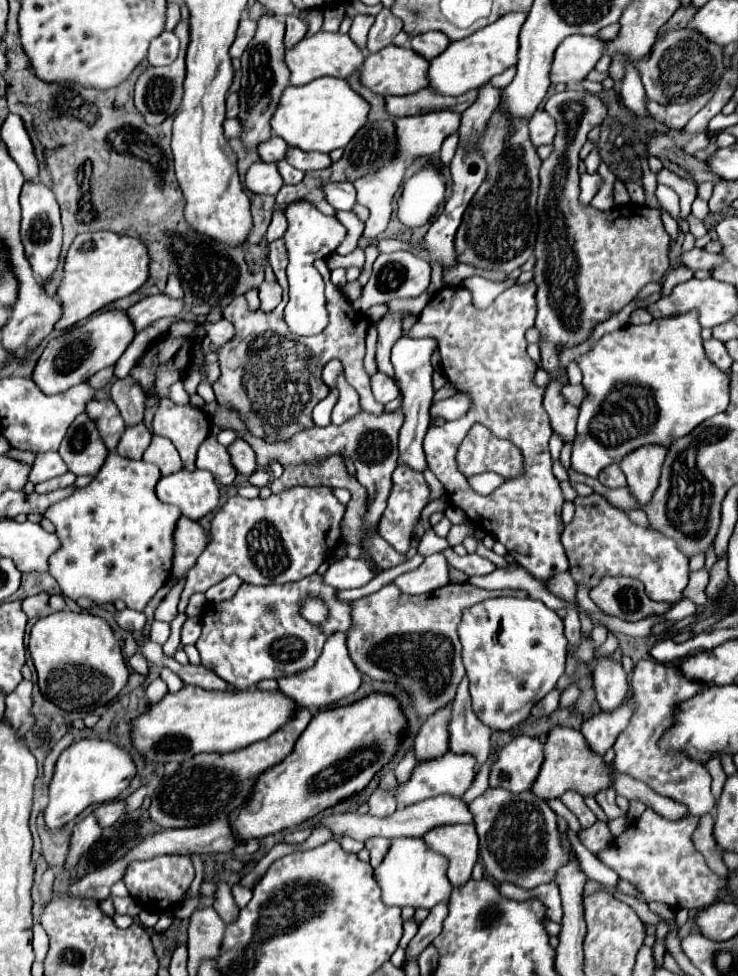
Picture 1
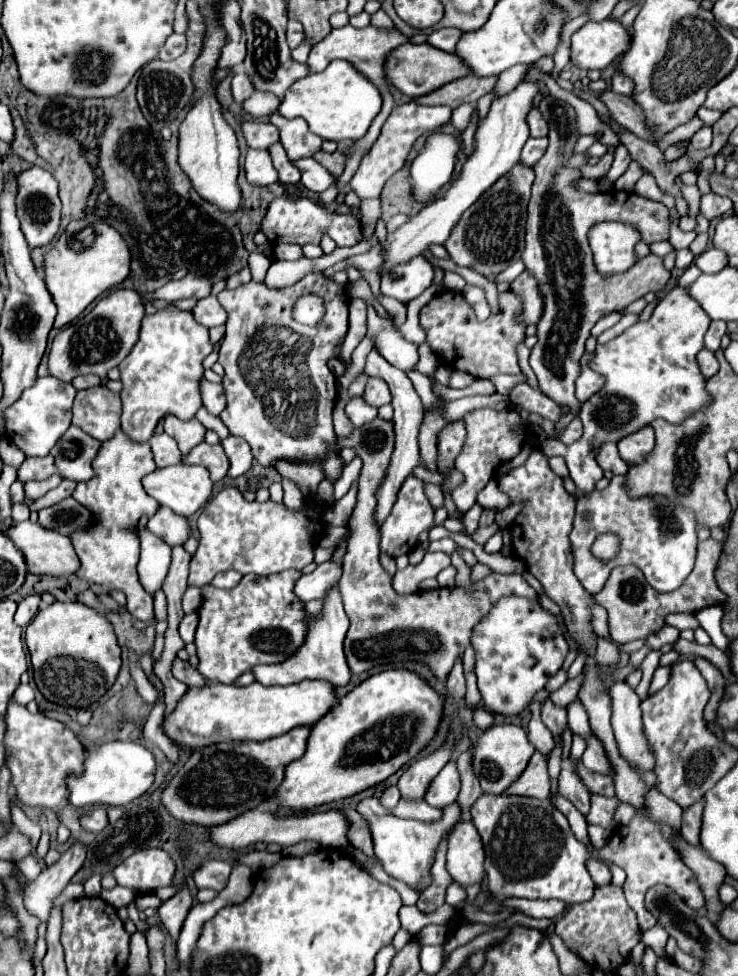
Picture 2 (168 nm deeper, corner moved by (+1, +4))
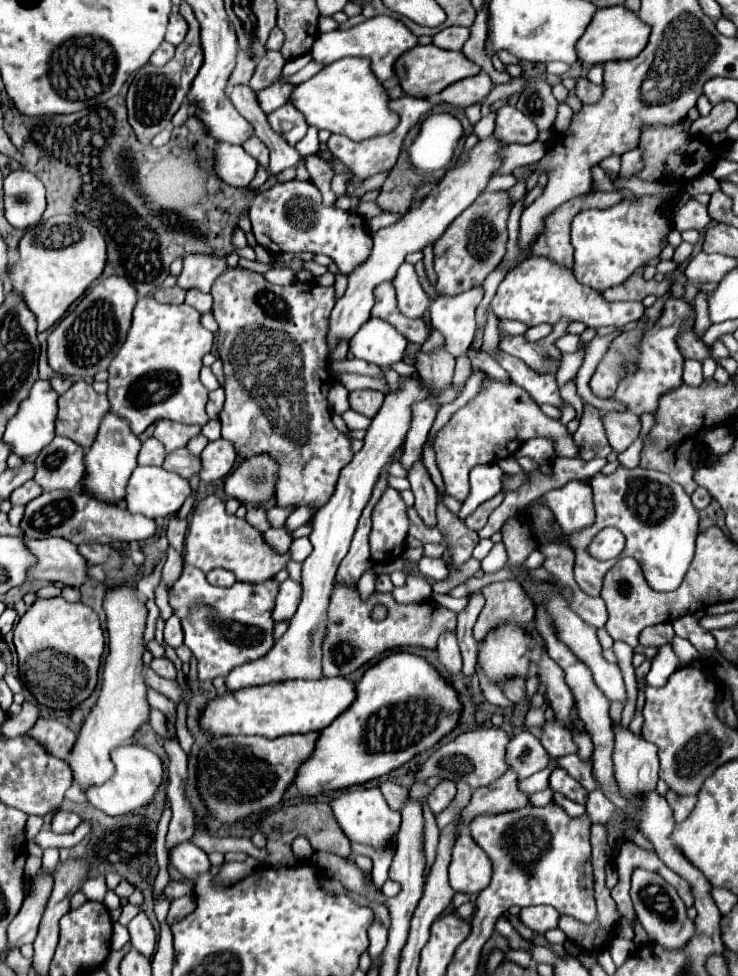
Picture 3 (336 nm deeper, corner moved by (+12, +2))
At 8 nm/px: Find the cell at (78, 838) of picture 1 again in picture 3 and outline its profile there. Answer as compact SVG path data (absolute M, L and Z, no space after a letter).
M51 874L35 878L35 892L31 898L25 898L19 914L7 928L7 938L11 948L21 948L27 942L33 942L37 936L37 928L41 922L41 910L45 910L45 898L49 898Z

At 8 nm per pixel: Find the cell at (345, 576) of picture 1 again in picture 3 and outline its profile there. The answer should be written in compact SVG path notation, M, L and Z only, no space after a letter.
M287 578L279 586L279 596L277 596L277 604L275 604L275 610L273 610L273 620L275 622L291 620L297 606L299 606L299 600L301 600L301 584Z

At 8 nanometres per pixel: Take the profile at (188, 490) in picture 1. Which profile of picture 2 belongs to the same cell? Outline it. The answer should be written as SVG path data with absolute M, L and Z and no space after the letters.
M188 464L156 468L148 476L144 476L142 484L144 484L144 490L154 500L158 500L162 506L166 504L168 508L172 508L180 516L192 516L196 510L206 506L208 500L212 498L212 486L214 486L208 470L204 466L188 466Z

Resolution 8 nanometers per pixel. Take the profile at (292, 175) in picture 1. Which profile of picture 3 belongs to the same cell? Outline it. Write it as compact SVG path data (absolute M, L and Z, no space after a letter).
M257 136L247 138L245 144L243 144L243 148L245 148L245 152L251 154L259 164L263 164L263 166L269 168L269 150L267 150L267 146L265 146Z

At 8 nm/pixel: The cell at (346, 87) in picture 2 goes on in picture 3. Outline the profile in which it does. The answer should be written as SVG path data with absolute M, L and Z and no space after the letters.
M343 58L325 66L311 80L299 84L289 100L307 118L307 124L343 134L353 142L375 138L391 132L399 124L399 116L389 108L389 94L385 86L373 76L369 58Z

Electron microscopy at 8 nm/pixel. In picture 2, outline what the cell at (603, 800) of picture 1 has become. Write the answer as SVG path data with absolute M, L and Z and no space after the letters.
M578 764L578 774L580 774L582 782L586 784L586 788L592 794L602 794L602 796L608 796L608 798L614 796L614 782L608 780L608 776L600 776L600 774L588 772L582 764Z

